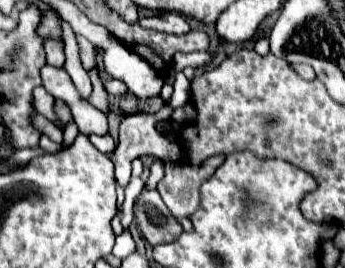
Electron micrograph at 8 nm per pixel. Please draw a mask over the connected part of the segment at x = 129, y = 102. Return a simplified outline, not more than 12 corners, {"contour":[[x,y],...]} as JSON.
{"contour":[[126,92],[120,118],[136,114],[136,96]]}

